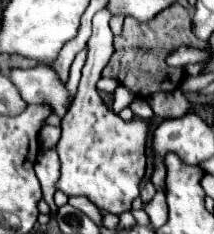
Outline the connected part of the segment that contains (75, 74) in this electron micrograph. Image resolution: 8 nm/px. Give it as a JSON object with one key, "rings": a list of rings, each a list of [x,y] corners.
{"rings":[[[86,46],[82,51],[80,51],[72,65],[70,68],[70,75],[69,75],[69,79],[67,81],[67,89],[69,91],[69,102],[71,103],[77,93],[77,88],[78,88],[78,84],[79,81],[81,79],[81,72],[82,72],[82,68],[85,64],[86,58],[87,58],[87,51],[88,51],[88,47]]]}

